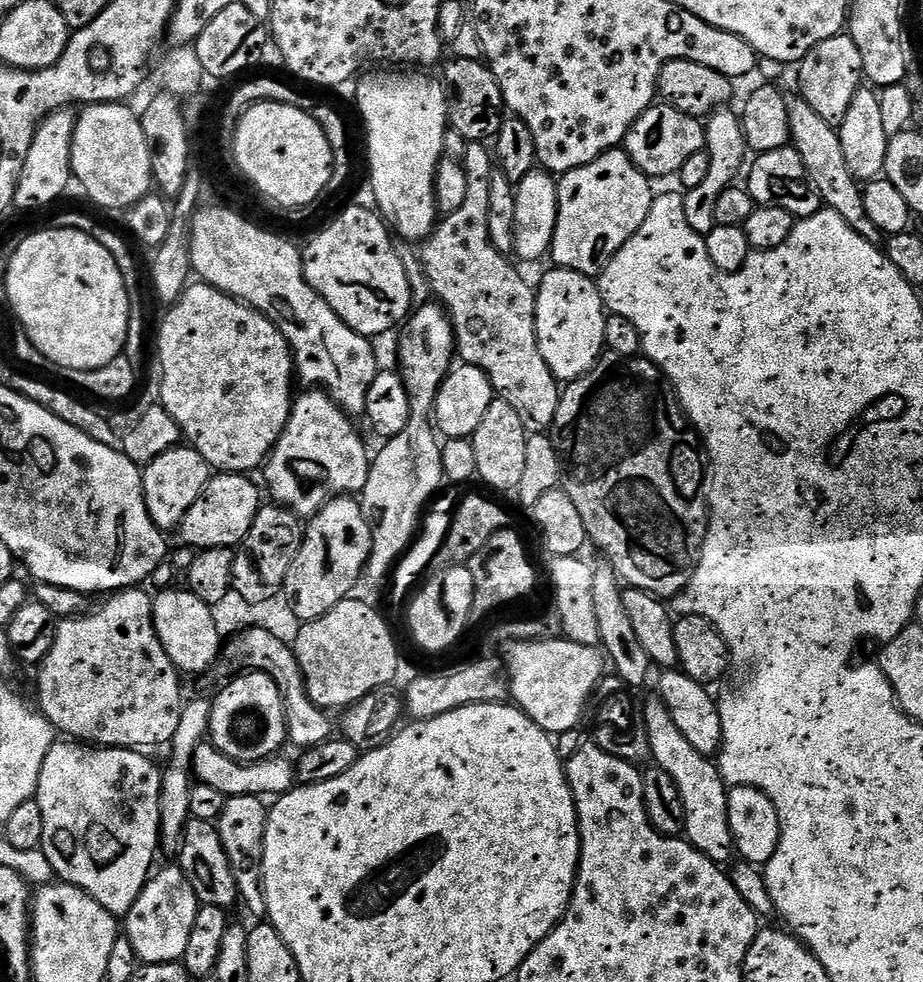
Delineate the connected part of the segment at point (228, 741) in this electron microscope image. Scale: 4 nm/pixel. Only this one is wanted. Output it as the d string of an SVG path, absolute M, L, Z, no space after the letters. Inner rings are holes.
M246 672L235 678L229 679L227 681L228 684L224 689L220 692L220 697L215 697L214 700L214 711L212 713L212 727L210 729L210 742L211 744L218 749L222 754L226 754L230 758L234 758L238 762L242 762L243 764L257 764L259 760L266 760L269 756L277 755L281 751L280 747L285 747L287 738L288 738L288 729L290 727L290 717L284 706L284 699L282 698L282 694L278 690L278 686L272 680L270 676L267 676L265 672Z

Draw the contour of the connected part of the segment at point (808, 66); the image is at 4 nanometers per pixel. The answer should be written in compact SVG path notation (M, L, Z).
M841 34L834 38L826 38L826 42L818 42L810 54L800 61L800 92L799 95L808 103L810 110L818 114L826 123L839 126L846 118L846 112L854 99L854 94L862 86L864 67L862 54L858 54L858 46L854 46L852 37Z

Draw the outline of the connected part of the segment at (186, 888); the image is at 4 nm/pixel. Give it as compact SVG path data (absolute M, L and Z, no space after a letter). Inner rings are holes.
M178 866L158 872L148 880L128 911L128 944L144 964L174 964L186 954L186 942L190 942L190 930L194 930L194 918L202 905Z

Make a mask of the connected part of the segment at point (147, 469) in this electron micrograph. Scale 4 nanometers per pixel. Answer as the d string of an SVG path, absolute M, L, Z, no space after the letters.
M177 446L166 450L166 454L158 454L154 462L143 465L144 501L150 518L156 523L161 532L168 534L170 530L179 529L182 518L194 502L206 490L209 480L214 475L214 469L198 454L198 450L191 446Z

